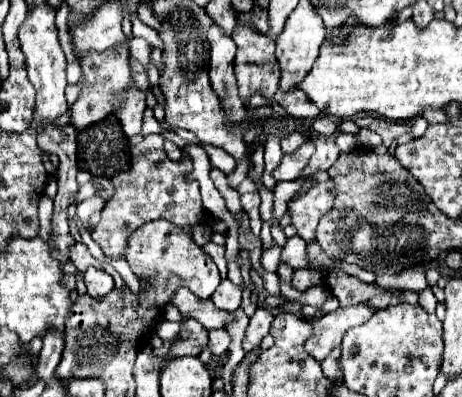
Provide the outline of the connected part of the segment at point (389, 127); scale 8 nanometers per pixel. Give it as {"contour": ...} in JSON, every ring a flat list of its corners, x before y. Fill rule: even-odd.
{"contour":[[361,118,361,128,363,126,367,126,367,128,373,128,375,126,375,132,379,132,381,134,381,138,383,138,383,142,385,142,385,146,389,146,395,138,399,138,401,134,405,134,405,132,409,132,409,126,407,124,397,124,397,122,391,122,391,120,387,120,387,118,373,118,373,122,369,122,371,118]]}

